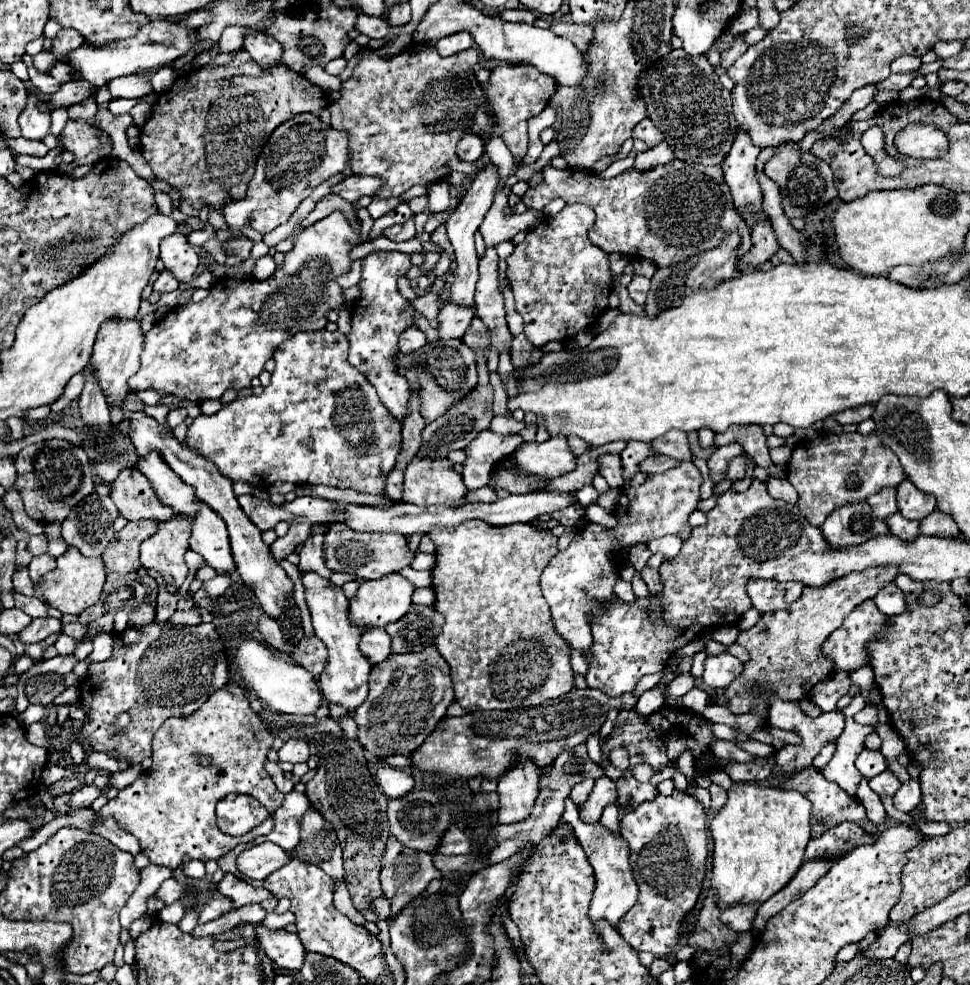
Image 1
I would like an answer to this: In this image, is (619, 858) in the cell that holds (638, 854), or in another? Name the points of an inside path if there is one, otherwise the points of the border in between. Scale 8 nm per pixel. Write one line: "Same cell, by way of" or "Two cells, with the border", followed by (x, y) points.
Two cells, with the border (628, 912), (637, 902), (638, 885), (633, 877), (630, 866), (628, 843), (623, 839), (623, 836), (620, 836)

